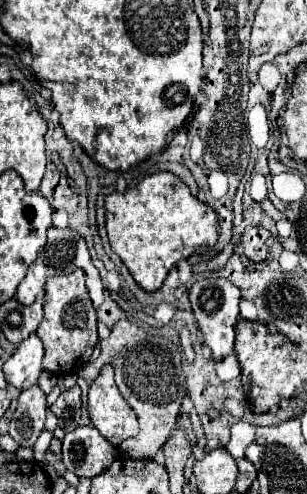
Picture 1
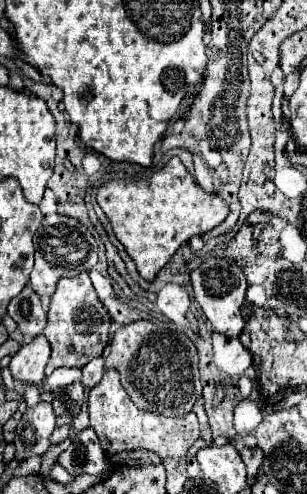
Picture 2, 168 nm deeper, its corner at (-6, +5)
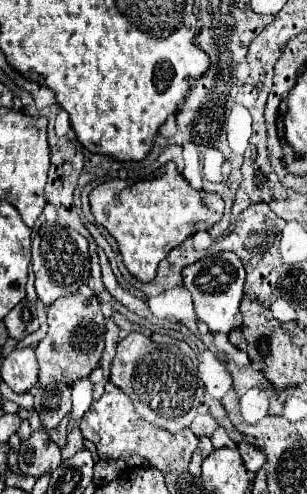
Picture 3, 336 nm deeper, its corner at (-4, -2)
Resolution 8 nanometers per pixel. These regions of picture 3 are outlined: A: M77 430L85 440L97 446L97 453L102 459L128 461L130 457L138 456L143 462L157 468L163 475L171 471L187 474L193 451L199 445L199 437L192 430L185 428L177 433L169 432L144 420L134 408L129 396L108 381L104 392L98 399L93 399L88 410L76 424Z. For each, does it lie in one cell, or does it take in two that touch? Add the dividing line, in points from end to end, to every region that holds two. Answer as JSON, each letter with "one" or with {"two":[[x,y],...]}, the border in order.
{"A":"one"}

